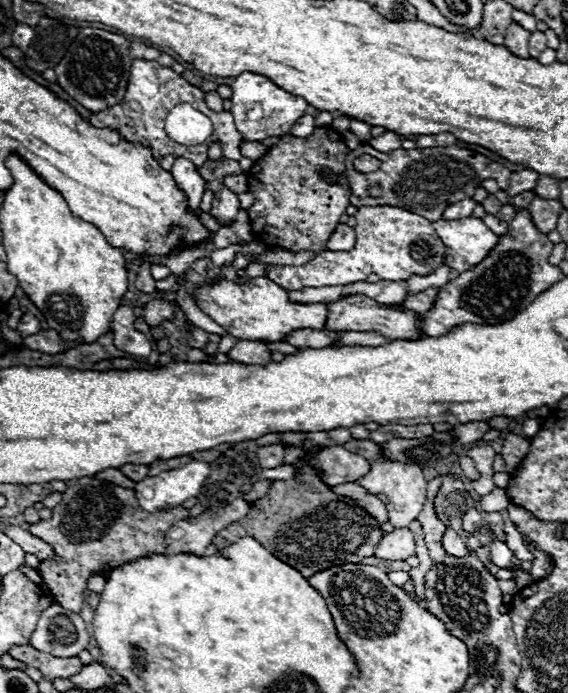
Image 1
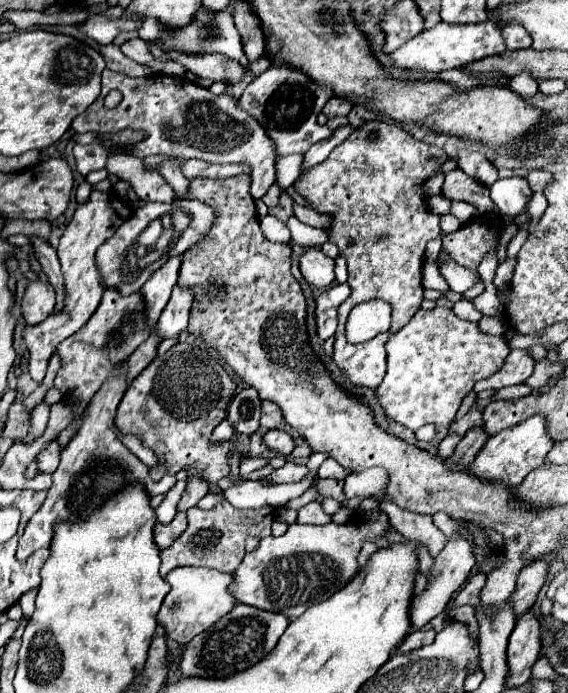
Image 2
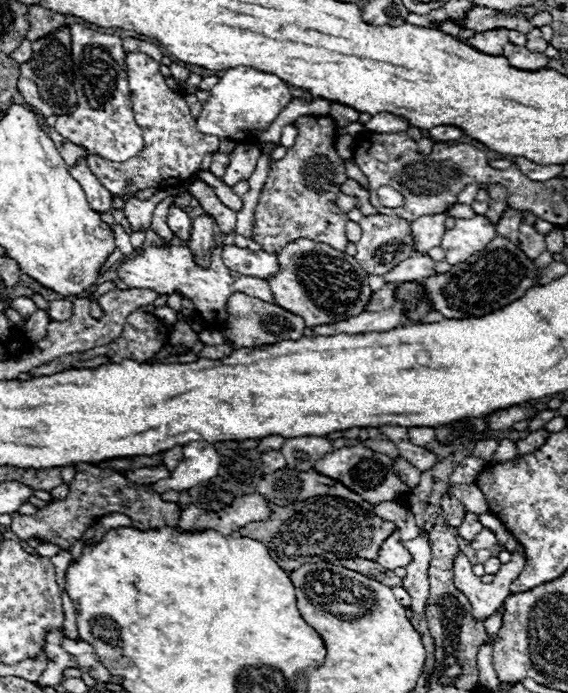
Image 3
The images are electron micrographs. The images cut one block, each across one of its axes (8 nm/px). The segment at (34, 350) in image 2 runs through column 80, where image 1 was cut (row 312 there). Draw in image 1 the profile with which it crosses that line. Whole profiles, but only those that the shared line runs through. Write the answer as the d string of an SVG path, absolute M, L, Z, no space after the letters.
M218 278L216 282L204 284L196 290L196 304L228 334L240 340L280 342L292 330L322 330L326 322L326 308L322 308L322 304L294 304L288 300L288 292L272 284L268 278L250 278L246 284L238 284L228 278Z

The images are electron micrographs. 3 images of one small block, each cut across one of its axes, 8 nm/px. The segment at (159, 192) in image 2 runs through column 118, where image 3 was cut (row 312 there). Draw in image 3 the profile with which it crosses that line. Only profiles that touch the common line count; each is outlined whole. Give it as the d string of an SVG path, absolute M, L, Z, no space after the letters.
M158 306L158 308L154 308L154 314L156 314L160 320L168 322L168 324L174 324L174 322L178 320L178 312L172 310L172 308L168 308L168 306Z

